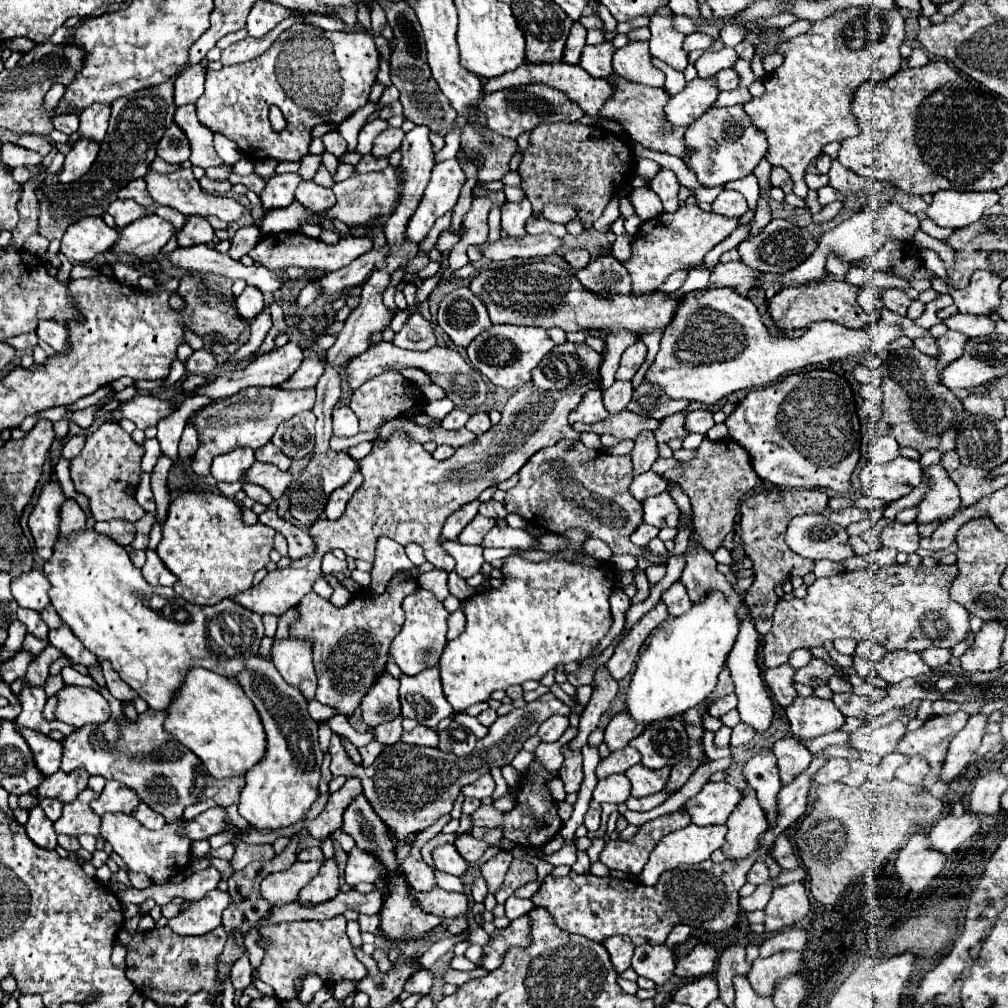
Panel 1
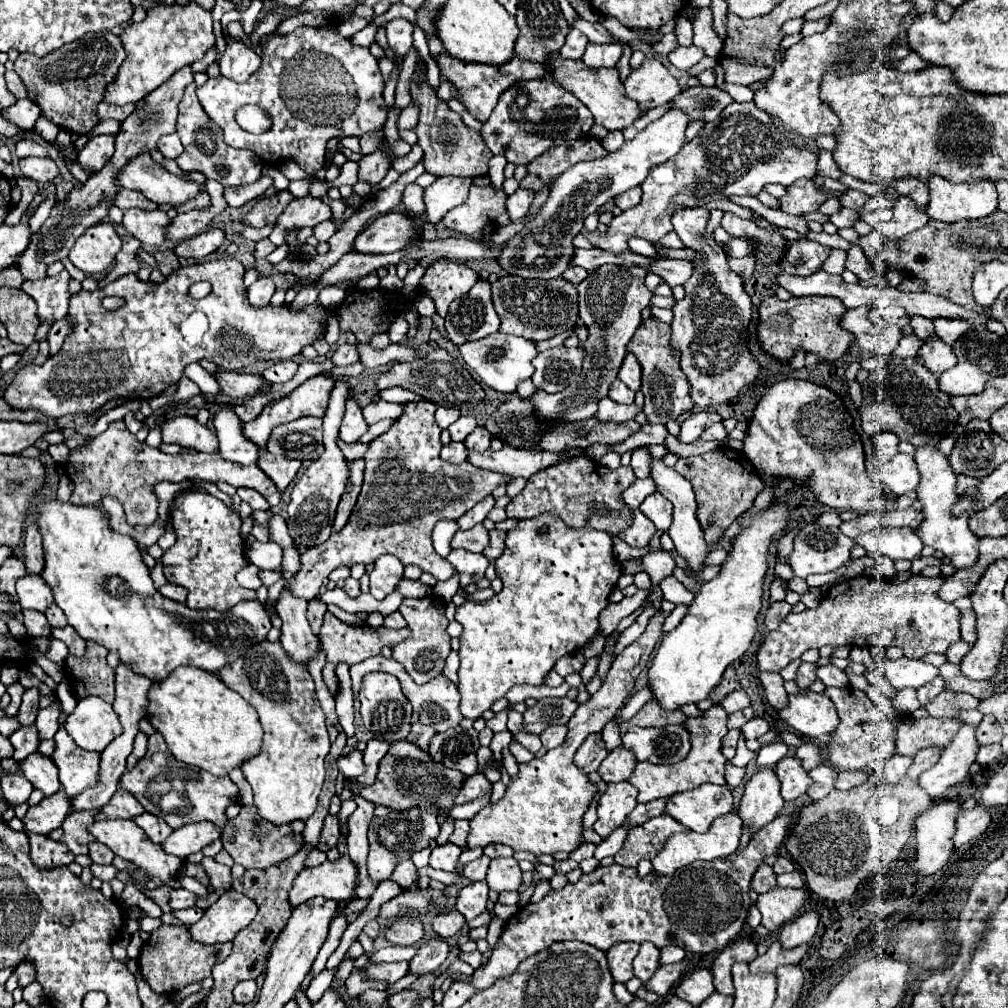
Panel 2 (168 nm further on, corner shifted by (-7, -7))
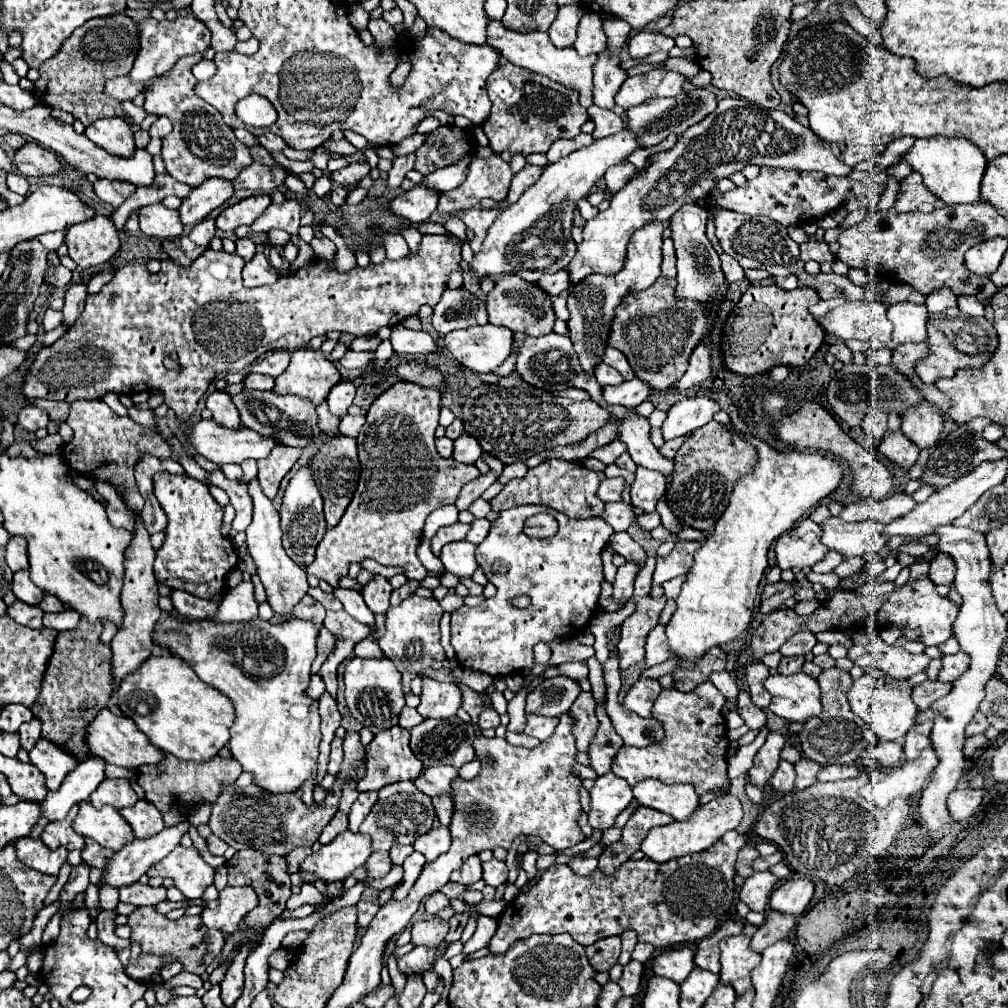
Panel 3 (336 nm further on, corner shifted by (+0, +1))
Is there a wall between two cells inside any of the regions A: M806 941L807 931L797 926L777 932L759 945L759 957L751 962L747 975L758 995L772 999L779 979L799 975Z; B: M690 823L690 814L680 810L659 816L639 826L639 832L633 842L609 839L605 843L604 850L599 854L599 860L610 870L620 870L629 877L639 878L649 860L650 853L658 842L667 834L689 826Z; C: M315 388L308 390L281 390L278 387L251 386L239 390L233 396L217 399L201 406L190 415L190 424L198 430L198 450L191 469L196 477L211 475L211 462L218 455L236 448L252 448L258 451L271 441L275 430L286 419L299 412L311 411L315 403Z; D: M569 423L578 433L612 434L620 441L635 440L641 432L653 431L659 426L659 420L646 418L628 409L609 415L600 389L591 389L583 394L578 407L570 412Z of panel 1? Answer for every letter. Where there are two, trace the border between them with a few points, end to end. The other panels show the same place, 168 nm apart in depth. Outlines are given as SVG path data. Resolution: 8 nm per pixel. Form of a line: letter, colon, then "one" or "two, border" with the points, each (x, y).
A: two, border (800, 953), (797, 950), (788, 949), (770, 954), (767, 957), (759, 957)
B: one
C: one
D: two, border (608, 414), (604, 419), (593, 423), (576, 421), (572, 424)

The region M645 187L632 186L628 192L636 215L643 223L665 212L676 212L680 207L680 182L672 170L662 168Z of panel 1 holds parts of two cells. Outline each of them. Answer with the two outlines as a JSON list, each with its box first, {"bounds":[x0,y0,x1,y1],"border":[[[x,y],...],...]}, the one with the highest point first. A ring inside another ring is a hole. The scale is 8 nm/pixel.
[{"bounds":[647,168,681,212],"border":[[[662,168],[655,176],[647,186],[659,196],[663,211],[676,212],[680,207],[678,191],[681,185],[676,174],[672,170]]]},{"bounds":[628,186,663,223],"border":[[[632,186],[628,192],[628,196],[636,211],[636,215],[643,223],[650,221],[651,218],[656,218],[659,214],[663,214],[662,201],[649,186]]]}]

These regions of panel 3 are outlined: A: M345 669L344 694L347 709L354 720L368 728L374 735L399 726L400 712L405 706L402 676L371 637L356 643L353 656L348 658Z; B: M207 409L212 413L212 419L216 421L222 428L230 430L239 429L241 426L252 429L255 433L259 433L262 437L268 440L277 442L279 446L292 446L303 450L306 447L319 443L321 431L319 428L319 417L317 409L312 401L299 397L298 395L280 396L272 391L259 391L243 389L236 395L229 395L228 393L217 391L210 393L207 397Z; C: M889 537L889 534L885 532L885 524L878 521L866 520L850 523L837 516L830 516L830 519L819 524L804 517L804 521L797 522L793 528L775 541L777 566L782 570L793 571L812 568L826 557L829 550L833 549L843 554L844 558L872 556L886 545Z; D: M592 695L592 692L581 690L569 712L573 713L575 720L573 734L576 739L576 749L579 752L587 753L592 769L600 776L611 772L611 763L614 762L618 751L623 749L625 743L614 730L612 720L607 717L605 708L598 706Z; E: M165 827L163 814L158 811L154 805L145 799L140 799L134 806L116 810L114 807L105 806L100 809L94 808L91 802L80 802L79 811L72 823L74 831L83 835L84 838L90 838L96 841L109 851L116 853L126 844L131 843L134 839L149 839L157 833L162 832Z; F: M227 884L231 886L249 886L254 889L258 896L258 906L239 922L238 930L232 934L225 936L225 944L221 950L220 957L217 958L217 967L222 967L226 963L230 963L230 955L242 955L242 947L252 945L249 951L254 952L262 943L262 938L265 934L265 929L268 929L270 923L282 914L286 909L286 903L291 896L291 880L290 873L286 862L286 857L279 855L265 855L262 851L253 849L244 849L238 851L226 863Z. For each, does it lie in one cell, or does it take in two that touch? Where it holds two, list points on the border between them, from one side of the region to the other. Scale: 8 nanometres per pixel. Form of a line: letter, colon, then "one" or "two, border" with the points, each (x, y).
A: two, border (353, 656), (369, 657), (385, 658)
B: two, border (232, 396), (231, 398), (238, 411), (241, 425)
C: two, border (821, 524), (821, 542), (828, 550)
D: two, border (597, 705), (595, 714), (599, 724), (589, 743), (587, 753)
E: two, border (119, 810), (119, 814), (129, 825), (136, 837)
F: one

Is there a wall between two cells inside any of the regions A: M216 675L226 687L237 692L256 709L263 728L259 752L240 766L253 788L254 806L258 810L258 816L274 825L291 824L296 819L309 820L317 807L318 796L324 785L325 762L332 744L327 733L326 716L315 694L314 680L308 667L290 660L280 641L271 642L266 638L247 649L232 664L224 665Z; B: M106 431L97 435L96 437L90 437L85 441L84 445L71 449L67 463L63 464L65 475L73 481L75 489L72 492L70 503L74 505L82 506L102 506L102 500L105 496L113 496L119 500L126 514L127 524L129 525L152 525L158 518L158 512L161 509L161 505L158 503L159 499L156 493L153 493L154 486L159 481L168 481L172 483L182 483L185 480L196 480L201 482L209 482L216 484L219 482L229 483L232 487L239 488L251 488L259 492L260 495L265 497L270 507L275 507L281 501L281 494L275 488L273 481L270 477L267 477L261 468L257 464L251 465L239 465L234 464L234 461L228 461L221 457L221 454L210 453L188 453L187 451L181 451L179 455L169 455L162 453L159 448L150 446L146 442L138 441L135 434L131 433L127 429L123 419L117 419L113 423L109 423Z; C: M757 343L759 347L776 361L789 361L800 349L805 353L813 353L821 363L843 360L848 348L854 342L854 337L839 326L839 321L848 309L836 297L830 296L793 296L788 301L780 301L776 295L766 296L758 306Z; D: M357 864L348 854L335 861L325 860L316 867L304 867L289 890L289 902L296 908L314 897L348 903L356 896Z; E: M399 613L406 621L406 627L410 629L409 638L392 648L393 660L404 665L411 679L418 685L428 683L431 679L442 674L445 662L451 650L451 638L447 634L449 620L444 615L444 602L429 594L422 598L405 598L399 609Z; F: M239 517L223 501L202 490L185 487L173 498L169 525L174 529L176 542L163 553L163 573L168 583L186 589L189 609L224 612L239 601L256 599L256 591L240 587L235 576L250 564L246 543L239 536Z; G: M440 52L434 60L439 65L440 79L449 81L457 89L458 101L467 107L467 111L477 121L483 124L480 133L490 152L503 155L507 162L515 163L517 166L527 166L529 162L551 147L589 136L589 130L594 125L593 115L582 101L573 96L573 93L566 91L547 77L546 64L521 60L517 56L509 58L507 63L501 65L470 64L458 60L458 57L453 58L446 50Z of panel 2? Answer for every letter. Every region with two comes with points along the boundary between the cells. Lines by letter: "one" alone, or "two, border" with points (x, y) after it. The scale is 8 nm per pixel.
A: one
B: one
C: one
D: one
E: one
F: one
G: two, border (546, 77), (516, 80), (498, 97), (484, 124)

